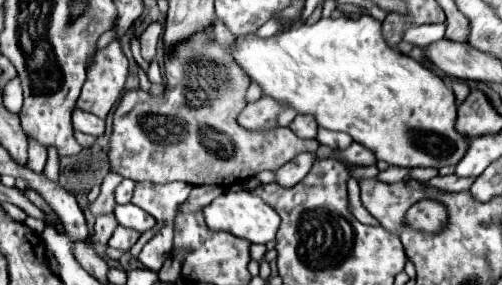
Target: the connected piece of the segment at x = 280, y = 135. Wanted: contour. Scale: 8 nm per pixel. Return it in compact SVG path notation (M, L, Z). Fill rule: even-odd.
M215 20L215 36L219 44L205 46L205 32L193 36L191 42L177 46L173 54L165 56L165 70L167 70L167 86L161 96L153 96L143 92L141 88L127 90L121 98L115 114L113 114L113 132L109 140L109 166L111 172L121 174L123 178L131 180L147 180L153 184L167 184L167 182L189 182L193 186L201 184L217 184L223 188L231 188L237 182L253 178L263 170L277 170L283 164L291 162L297 154L303 152L317 152L317 140L301 140L289 128L279 130L265 130L265 132L247 132L241 128L235 118L245 106L245 90L249 88L247 76L241 68L223 52L221 44L233 40L233 34L221 20Z

